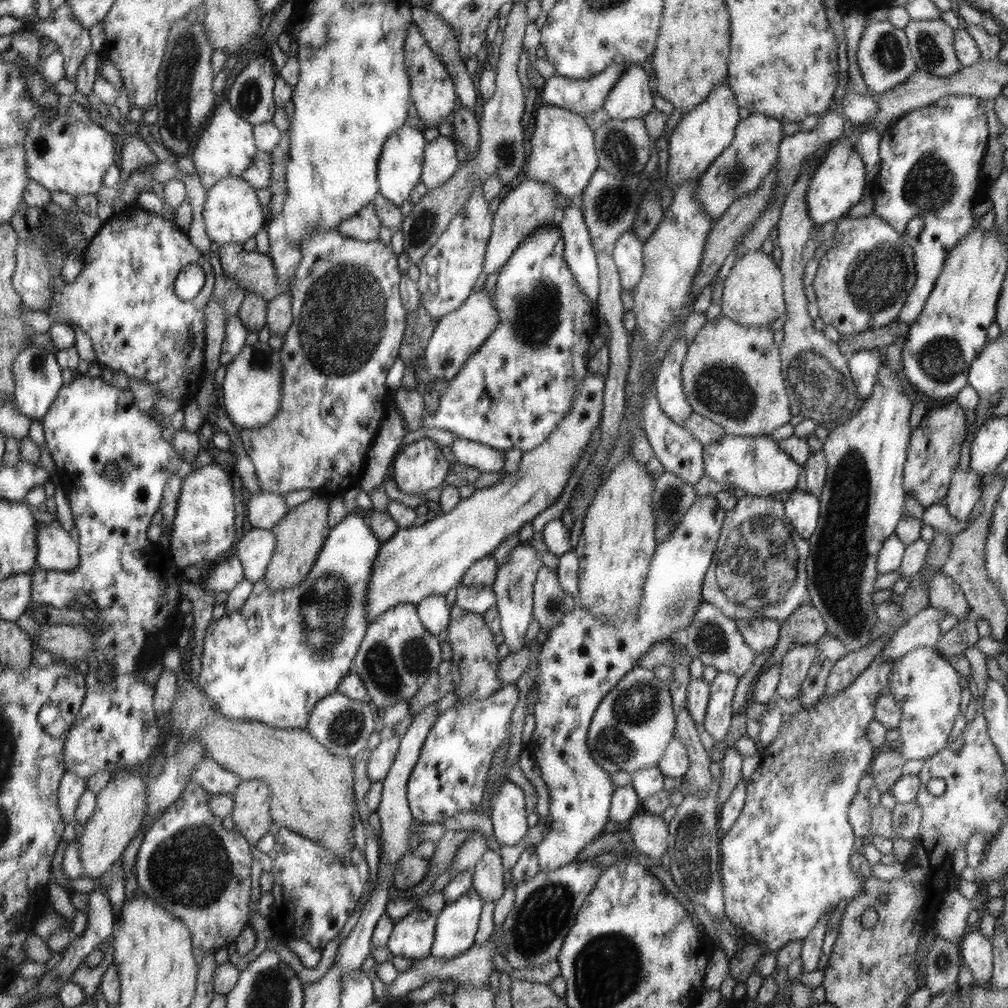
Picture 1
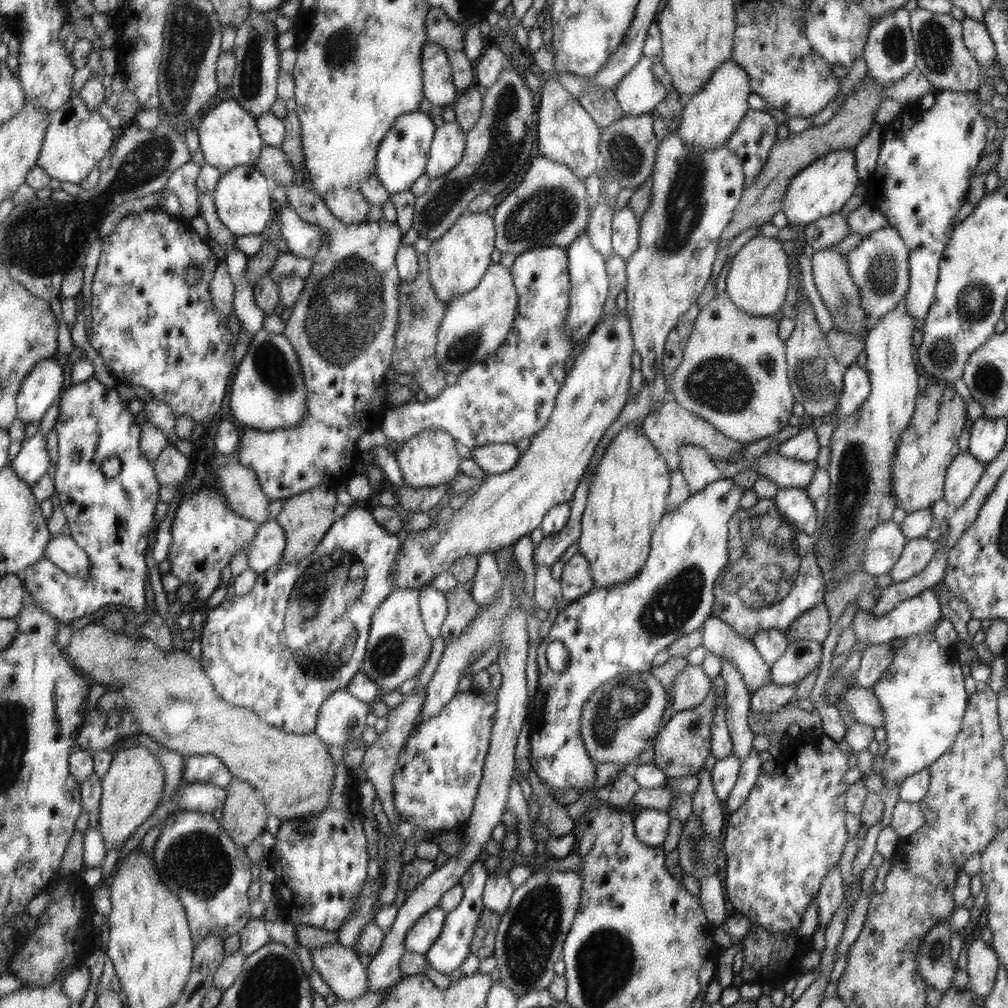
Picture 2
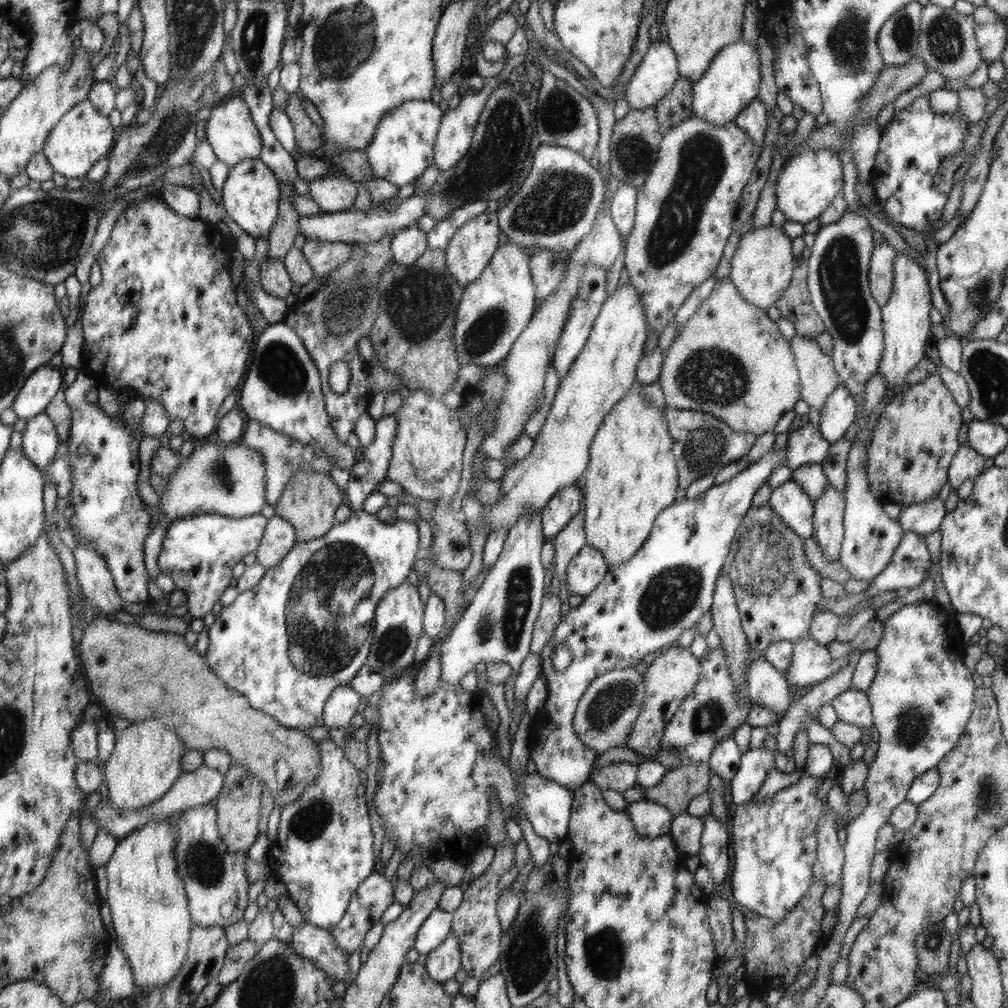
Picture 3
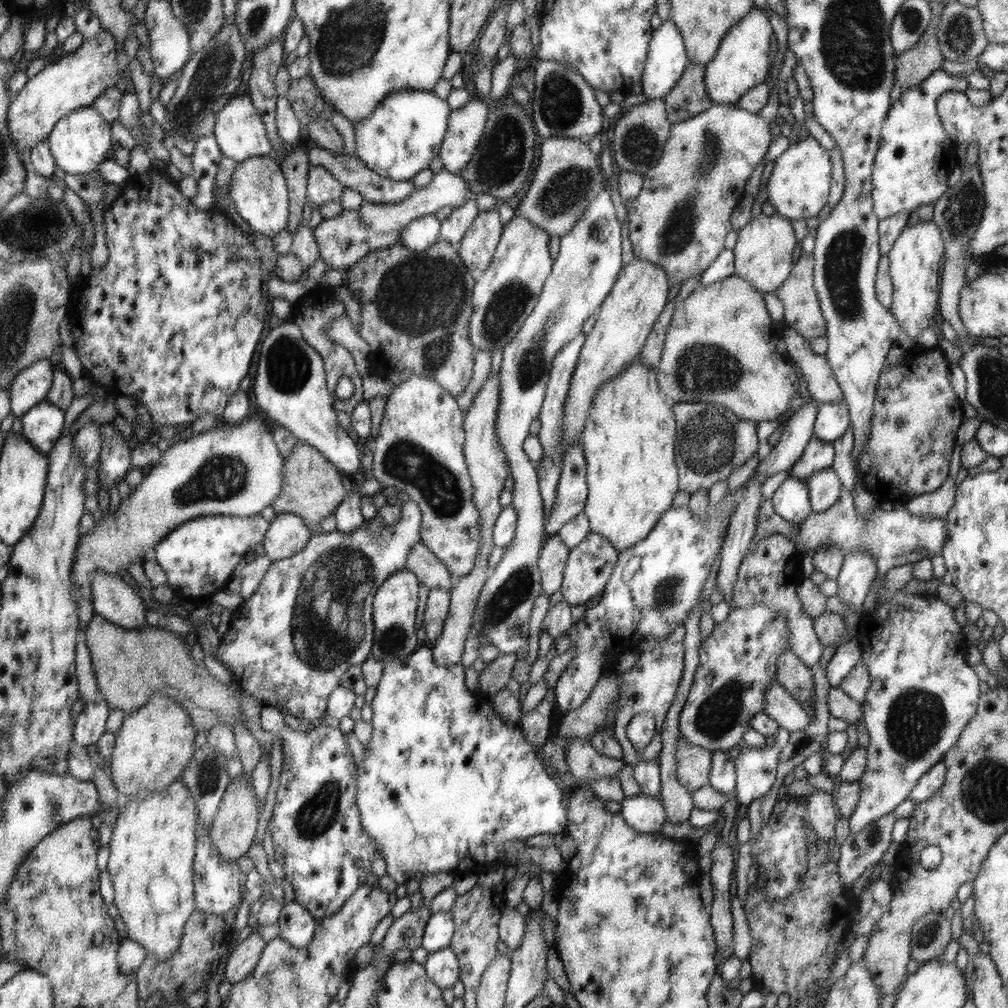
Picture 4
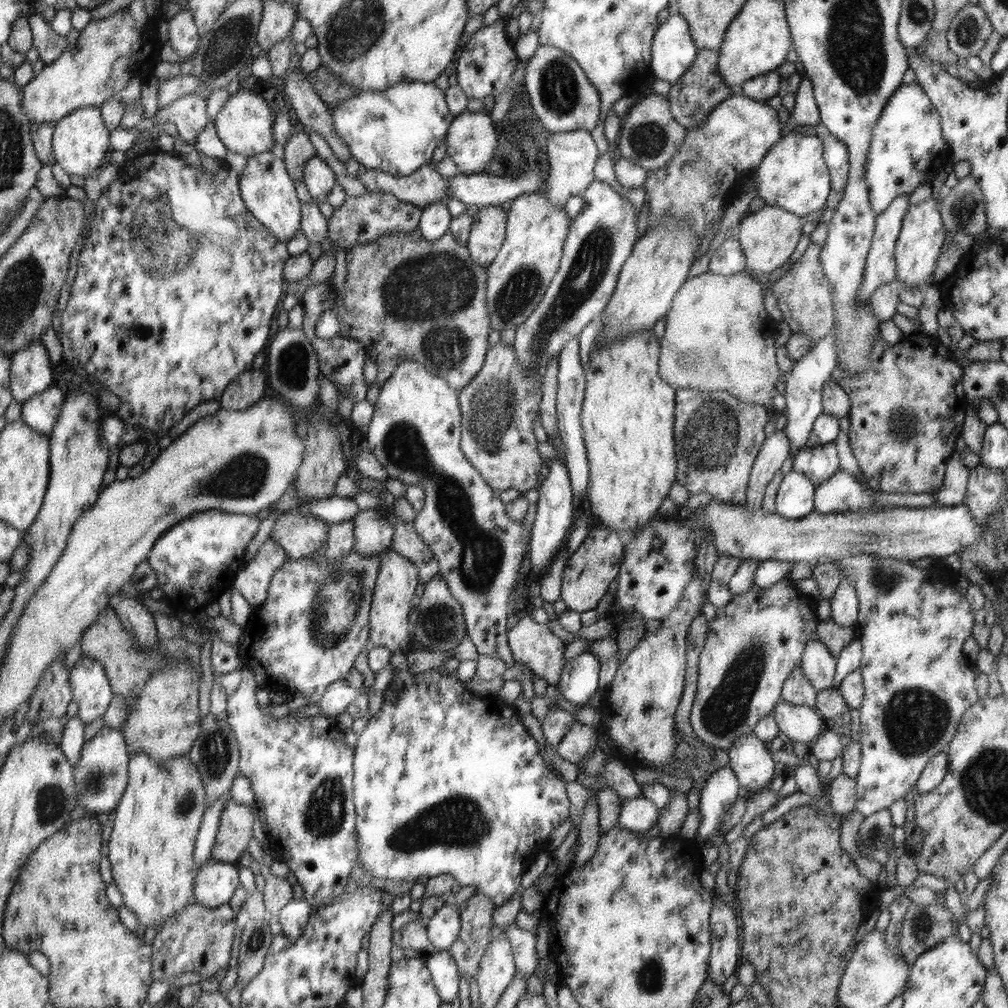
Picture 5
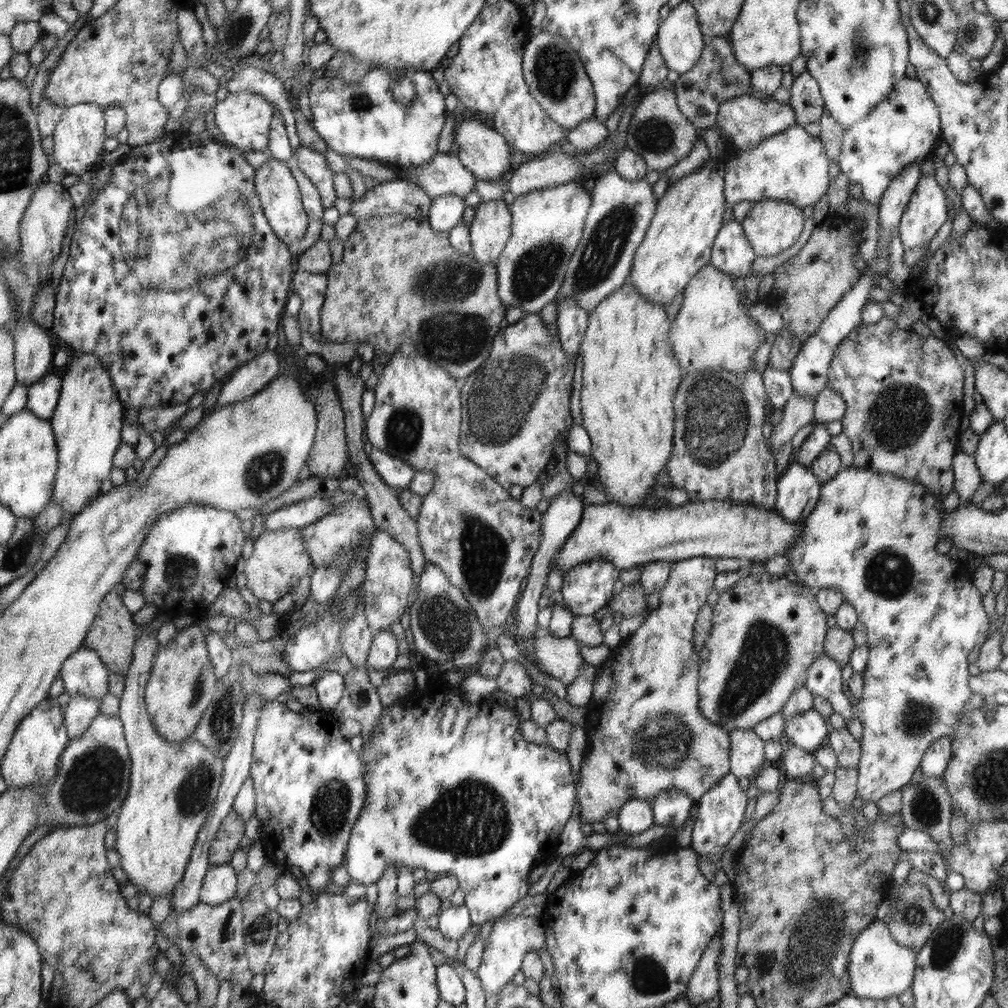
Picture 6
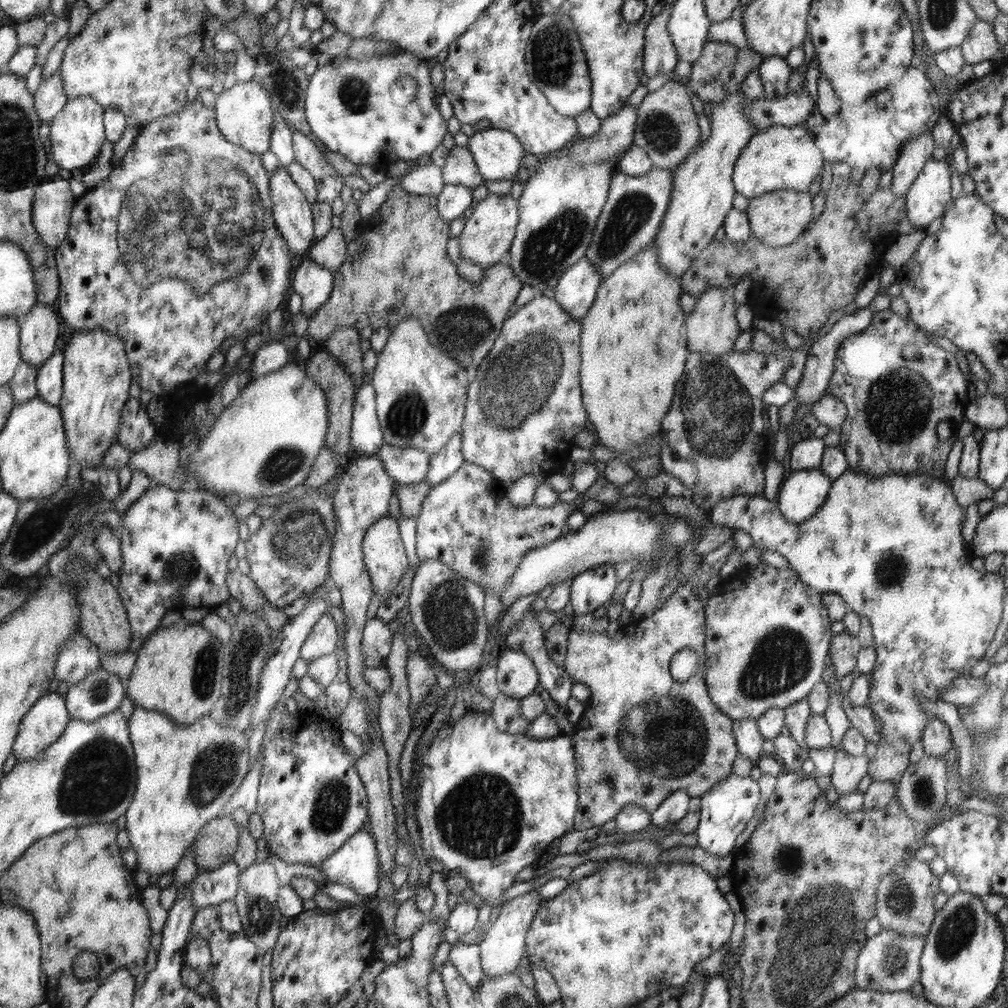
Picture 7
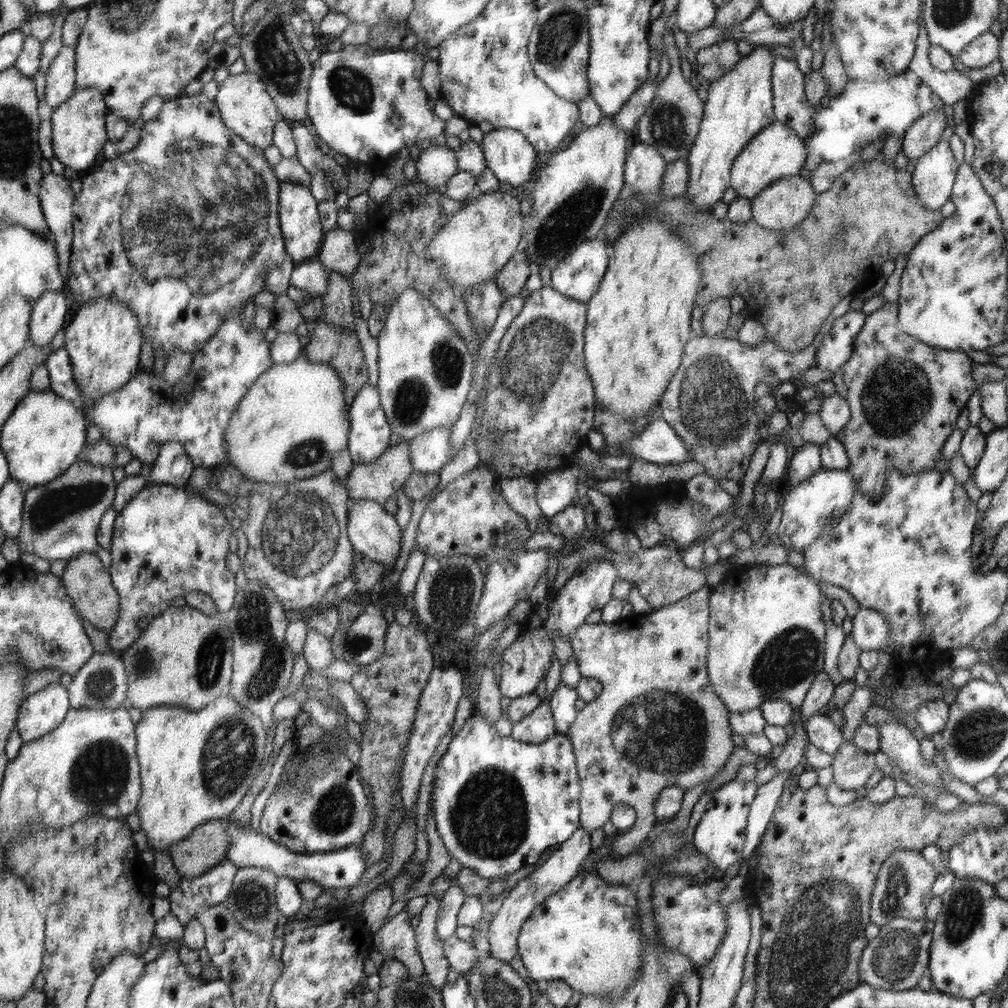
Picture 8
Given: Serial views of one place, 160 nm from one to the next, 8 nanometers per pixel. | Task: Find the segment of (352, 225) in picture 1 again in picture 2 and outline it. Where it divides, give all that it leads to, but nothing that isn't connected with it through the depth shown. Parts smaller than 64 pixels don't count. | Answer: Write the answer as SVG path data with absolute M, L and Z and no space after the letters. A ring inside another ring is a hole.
M358 187L334 190L325 195L324 201L330 212L346 224L366 223L369 220L370 204Z

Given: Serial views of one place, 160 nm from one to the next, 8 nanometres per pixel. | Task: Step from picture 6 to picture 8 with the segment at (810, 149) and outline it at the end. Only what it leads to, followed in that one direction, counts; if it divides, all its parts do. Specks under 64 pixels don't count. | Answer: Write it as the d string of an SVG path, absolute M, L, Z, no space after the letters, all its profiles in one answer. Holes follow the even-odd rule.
M775 121L760 131L737 156L732 168L732 188L740 197L754 199L769 184L778 180L798 176L806 162L804 138L798 136L788 125Z

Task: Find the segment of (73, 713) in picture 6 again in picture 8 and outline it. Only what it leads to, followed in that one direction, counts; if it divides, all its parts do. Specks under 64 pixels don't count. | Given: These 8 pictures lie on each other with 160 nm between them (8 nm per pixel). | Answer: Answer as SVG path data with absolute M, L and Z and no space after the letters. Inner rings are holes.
M117 651L98 653L89 659L73 677L68 686L72 708L120 708L127 707L127 674L125 664Z

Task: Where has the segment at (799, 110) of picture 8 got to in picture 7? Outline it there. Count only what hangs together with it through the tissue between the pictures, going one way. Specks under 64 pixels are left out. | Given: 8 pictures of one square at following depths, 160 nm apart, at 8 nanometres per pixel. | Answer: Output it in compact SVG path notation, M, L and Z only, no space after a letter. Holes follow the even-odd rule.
M764 57L757 68L765 90L765 96L777 99L789 93L787 89L792 67L782 57Z

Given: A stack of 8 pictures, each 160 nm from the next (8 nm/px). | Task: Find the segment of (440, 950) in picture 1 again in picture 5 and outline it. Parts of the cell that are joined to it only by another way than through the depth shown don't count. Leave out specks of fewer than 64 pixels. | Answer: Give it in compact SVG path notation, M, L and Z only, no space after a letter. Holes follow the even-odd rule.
M438 951L434 955L426 956L426 962L440 996L446 1000L446 1003L452 1003L459 996L461 985L459 970L452 955L449 951Z

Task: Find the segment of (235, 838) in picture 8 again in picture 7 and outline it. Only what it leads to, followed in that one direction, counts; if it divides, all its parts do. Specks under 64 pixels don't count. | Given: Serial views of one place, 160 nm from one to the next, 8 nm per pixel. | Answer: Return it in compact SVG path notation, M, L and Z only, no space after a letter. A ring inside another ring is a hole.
M362 829L356 835L346 840L344 846L339 848L334 854L319 864L318 870L322 870L326 876L325 882L338 882L351 888L356 894L362 894L365 898L375 894L378 890L378 877L380 857L377 855L376 840L373 833Z

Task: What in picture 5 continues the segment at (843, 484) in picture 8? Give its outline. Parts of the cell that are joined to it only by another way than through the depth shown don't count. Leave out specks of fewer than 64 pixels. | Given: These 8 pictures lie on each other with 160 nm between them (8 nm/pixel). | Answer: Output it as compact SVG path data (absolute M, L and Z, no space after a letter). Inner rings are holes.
M792 471L783 476L776 494L775 506L779 516L789 520L802 519L816 510L817 486L806 474Z

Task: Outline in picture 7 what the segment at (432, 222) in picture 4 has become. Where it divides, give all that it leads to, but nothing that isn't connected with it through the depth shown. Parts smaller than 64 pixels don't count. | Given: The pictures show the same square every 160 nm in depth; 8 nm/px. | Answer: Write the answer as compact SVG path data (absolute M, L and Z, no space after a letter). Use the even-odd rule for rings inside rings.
M446 184L437 196L440 215L449 224L453 220L462 221L476 202L472 197L473 189L461 184Z

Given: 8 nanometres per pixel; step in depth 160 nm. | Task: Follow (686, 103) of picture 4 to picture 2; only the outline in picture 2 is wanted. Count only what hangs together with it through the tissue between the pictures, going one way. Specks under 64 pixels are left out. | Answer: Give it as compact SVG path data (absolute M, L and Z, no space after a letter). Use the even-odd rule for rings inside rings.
M669 87L666 98L650 113L654 117L654 129L659 141L676 132L681 126L685 108L680 105L680 95L680 92Z

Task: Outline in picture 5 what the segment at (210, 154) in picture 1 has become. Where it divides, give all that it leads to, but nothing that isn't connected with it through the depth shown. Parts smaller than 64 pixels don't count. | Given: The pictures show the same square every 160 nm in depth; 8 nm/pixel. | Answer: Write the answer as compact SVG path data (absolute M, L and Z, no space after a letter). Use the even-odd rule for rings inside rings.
M247 84L236 94L230 96L213 122L214 130L227 150L246 157L260 155L272 148L272 144L276 143L276 137L273 135L275 123L276 120L272 120L268 102L264 98L260 98L258 94L254 94L254 90Z

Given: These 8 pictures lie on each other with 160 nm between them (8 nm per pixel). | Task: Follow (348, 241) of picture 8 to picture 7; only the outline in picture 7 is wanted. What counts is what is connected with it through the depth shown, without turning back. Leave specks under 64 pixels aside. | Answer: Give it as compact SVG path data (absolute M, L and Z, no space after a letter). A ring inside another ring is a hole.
M334 227L324 238L318 240L310 249L310 256L307 257L312 263L331 270L337 271L344 260L346 260L347 240L339 228Z

